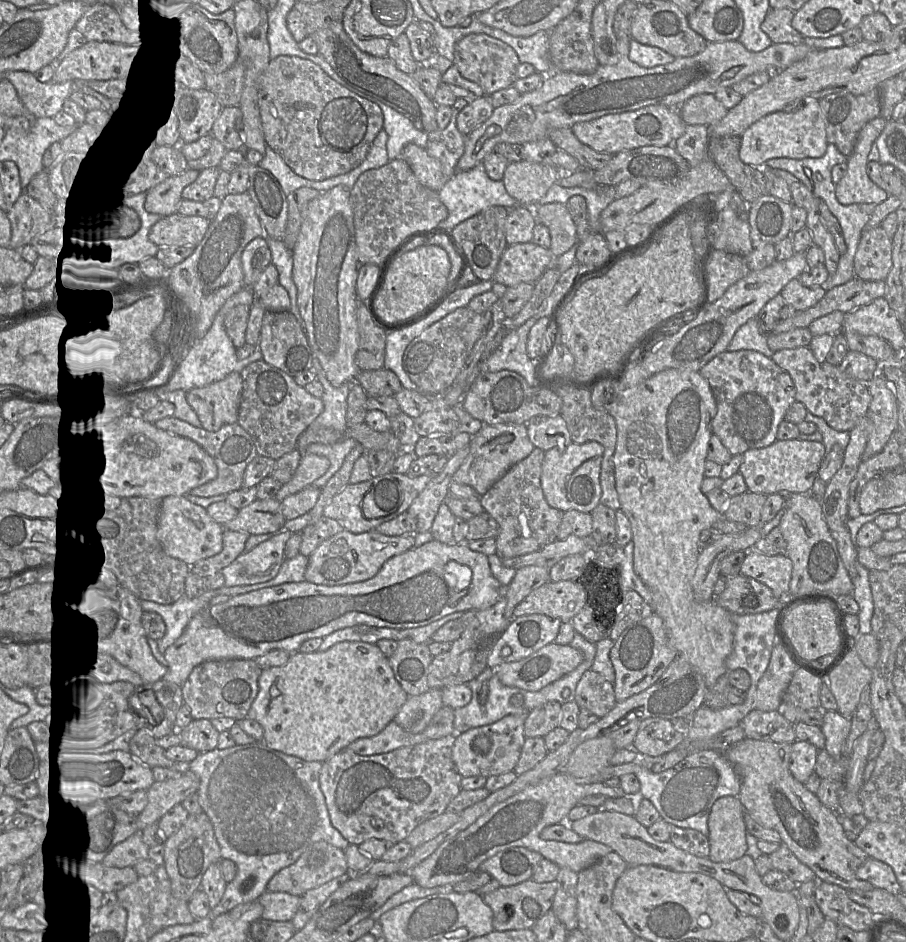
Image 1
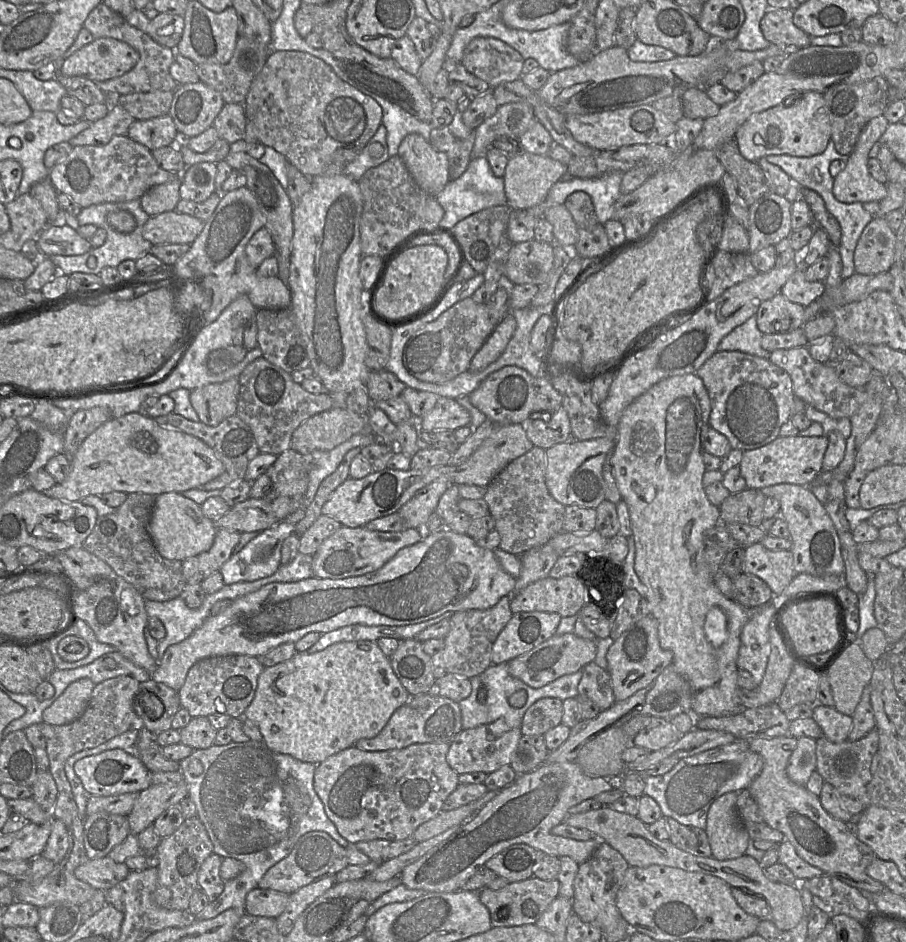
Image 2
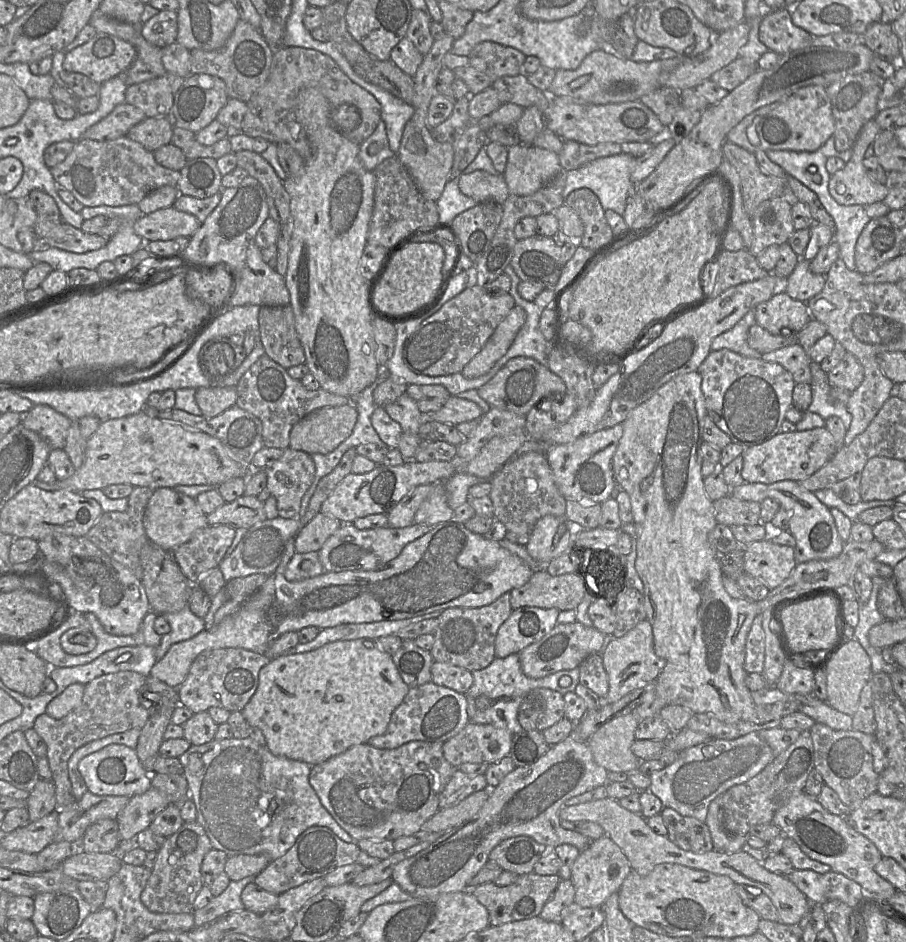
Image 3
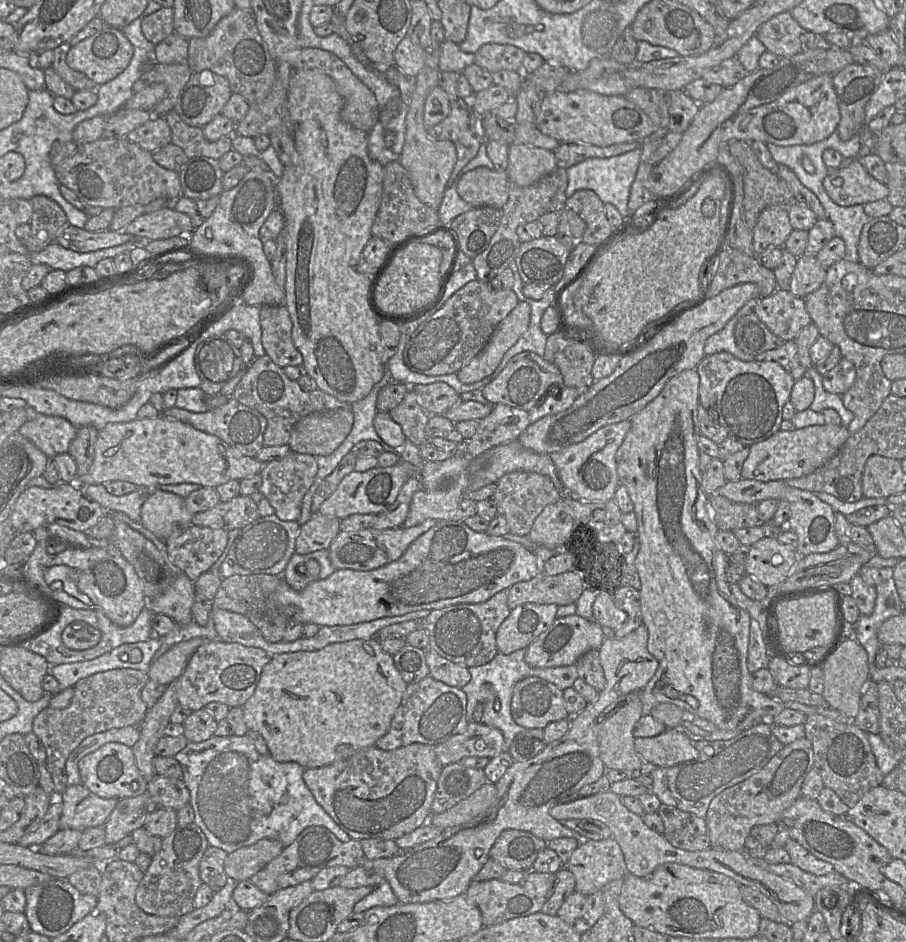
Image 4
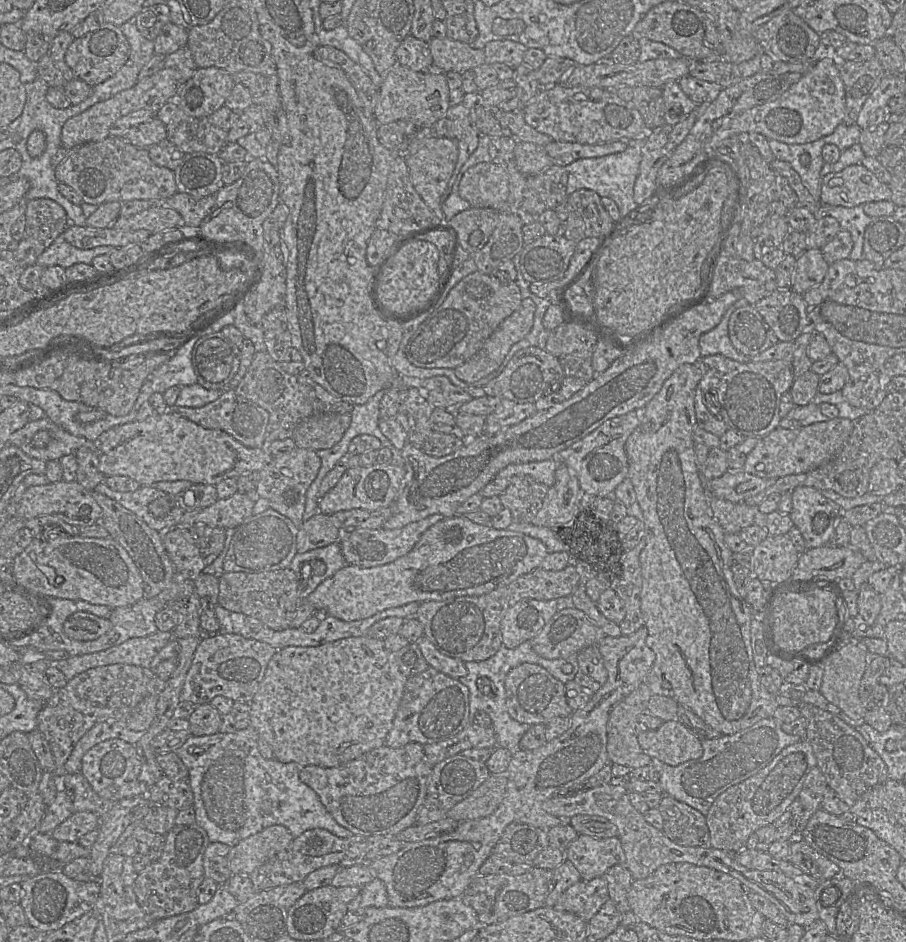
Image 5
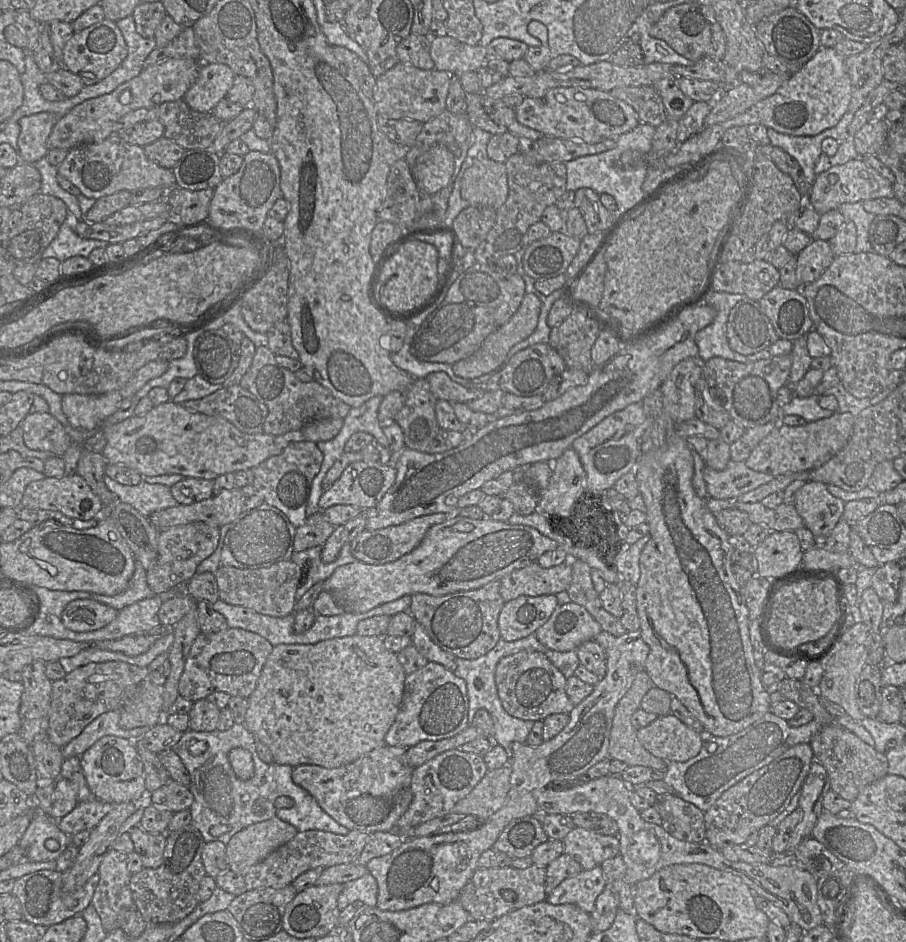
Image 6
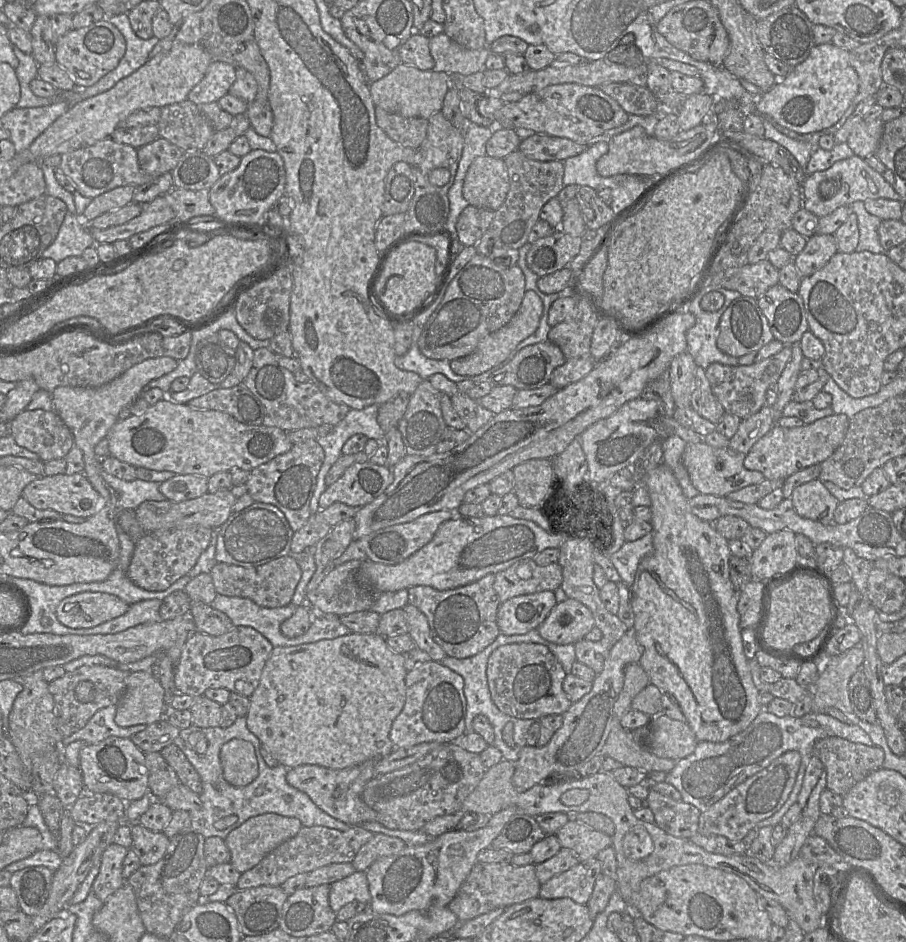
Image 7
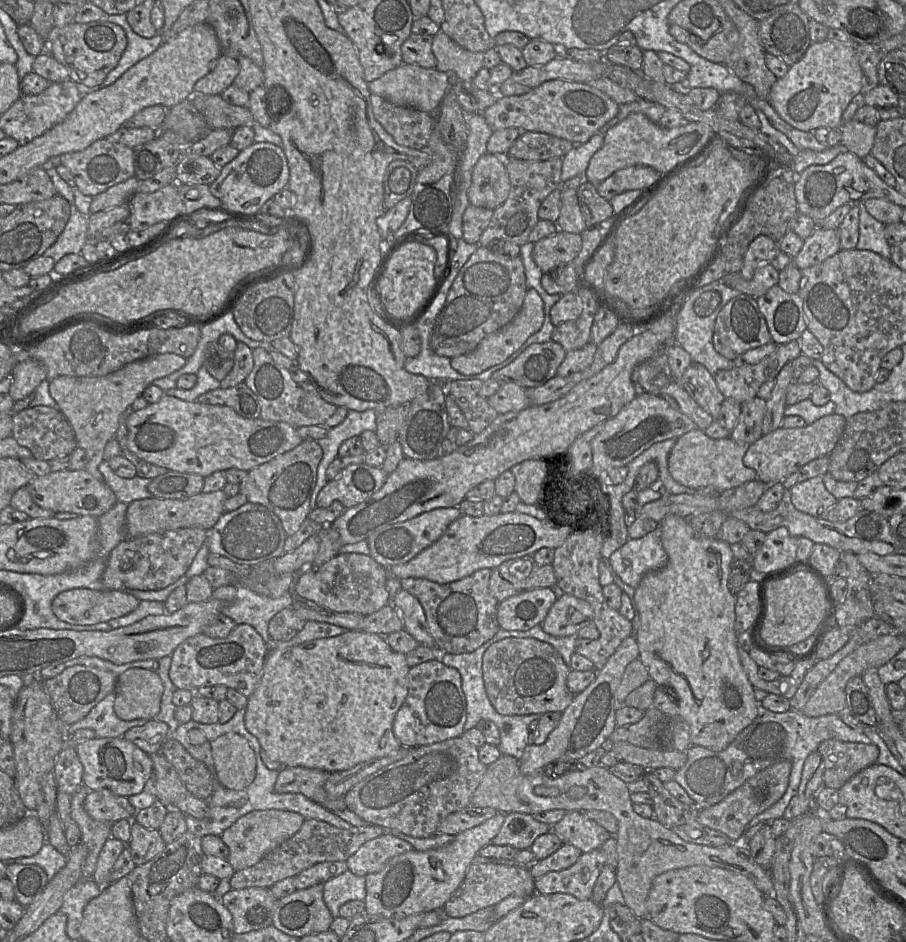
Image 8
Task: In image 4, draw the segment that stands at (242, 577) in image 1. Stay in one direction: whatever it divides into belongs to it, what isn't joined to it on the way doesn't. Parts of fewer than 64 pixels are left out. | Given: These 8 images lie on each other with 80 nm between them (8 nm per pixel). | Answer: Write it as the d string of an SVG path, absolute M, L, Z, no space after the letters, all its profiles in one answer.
M276 514L258 517L248 525L228 531L228 543L225 550L229 550L219 568L219 574L224 578L239 574L273 574L281 576L295 553L295 541L300 531L300 524L296 521L283 521Z

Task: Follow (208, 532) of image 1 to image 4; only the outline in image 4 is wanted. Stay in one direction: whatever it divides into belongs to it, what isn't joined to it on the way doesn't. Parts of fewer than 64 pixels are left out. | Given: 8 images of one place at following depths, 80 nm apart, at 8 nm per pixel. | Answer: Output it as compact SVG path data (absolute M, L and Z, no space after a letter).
M157 488L150 492L142 505L141 524L165 542L173 533L179 533L184 528L193 525L193 515L186 509L183 497Z

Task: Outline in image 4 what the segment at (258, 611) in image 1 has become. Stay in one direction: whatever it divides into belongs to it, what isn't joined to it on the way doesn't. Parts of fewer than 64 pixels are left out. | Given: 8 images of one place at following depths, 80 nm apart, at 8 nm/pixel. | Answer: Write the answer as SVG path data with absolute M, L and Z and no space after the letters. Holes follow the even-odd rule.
M439 520L419 536L399 559L374 570L335 570L328 578L316 580L301 591L294 590L282 578L275 590L277 612L283 614L288 623L352 625L420 610L438 610L455 604L482 603L518 582L531 580L539 572L543 569L536 556L520 543L503 536L476 532L461 520ZM194 638L173 646L157 661L152 661L148 671L149 679L165 686L179 679L191 656L206 641L204 638Z

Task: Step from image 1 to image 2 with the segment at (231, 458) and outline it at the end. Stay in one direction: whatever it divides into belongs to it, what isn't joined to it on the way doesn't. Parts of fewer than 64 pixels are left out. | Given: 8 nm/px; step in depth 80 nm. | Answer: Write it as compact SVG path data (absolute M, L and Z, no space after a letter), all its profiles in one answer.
M175 412L159 416L155 420L165 428L179 430L201 439L213 449L216 456L221 460L224 465L224 472L217 478L197 487L205 491L222 490L225 487L235 486L243 481L249 462L260 453L250 427L237 414L224 419L217 426L208 426L200 421L191 421Z

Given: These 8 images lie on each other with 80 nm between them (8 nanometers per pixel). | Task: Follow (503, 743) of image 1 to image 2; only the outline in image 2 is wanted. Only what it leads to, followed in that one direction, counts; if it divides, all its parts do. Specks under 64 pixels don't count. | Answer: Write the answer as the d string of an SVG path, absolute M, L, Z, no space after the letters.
M503 718L493 723L480 725L462 731L450 743L446 760L458 774L484 772L490 774L505 765L510 765L511 755L522 736L521 728L509 726Z

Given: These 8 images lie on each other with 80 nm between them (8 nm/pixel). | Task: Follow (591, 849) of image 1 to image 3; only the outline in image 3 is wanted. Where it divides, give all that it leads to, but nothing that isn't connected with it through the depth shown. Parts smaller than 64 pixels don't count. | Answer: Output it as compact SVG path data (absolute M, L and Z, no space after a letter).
M568 736L563 741L550 746L547 752L534 763L515 767L496 787L490 789L487 801L473 819L441 834L427 848L399 862L394 867L391 879L412 898L467 890L471 879L489 860L491 851L502 841L518 836L531 837L549 850L561 844L570 844L583 850L591 840L578 832L564 829L560 825L559 812L568 799L610 783L608 773L594 761L587 742L579 742L572 736Z

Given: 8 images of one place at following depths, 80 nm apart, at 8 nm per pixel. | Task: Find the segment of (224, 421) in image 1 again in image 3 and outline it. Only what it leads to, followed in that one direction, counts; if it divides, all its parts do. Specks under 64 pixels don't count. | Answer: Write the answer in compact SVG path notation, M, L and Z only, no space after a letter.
M236 386L228 387L200 387L195 391L195 400L202 415L206 418L213 418L236 405Z

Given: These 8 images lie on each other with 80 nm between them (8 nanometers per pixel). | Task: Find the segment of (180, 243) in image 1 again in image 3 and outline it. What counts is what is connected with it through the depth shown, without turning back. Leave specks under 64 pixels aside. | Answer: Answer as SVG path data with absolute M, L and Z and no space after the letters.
M173 206L145 214L134 223L134 230L144 242L167 241L184 236L190 238L201 226L192 214Z

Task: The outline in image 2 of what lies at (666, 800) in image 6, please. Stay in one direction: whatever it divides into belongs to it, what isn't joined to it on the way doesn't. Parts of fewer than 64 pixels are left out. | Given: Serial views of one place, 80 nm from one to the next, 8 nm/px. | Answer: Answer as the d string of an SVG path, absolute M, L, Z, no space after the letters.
M666 818L669 840L679 849L695 856L712 856L711 846L705 830L686 826L673 818Z

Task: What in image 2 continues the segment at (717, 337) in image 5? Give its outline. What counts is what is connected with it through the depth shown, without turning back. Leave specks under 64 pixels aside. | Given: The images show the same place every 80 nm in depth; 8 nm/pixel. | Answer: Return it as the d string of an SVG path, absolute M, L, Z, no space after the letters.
M755 315L751 316L723 337L718 345L718 351L740 351L768 359L770 352L762 348L762 336L763 333L757 327Z

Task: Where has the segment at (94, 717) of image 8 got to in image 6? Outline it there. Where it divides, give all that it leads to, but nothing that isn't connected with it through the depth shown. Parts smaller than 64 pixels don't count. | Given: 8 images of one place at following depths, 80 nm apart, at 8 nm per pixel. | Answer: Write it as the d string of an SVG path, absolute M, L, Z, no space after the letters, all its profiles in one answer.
M113 710L105 712L95 718L85 729L64 748L62 755L64 759L81 755L105 736L117 736L128 739L132 743L141 740L142 736L149 730L149 727L138 727L133 729L123 729L119 725L120 711Z

